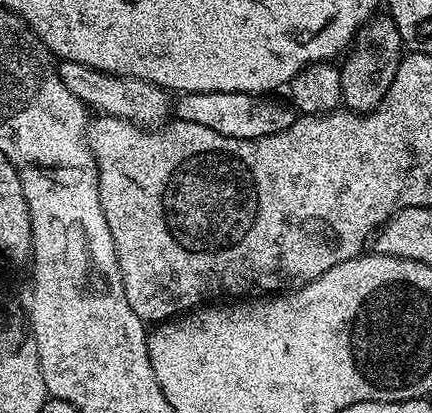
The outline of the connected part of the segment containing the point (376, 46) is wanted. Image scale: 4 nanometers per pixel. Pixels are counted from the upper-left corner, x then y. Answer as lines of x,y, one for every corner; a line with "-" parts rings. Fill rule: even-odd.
389,16
379,17
368,18
355,31
355,37
339,66
343,106
354,114
367,114
385,100
385,92
389,92
389,84
393,84
393,76
397,76
399,62
405,57
403,38
395,22

